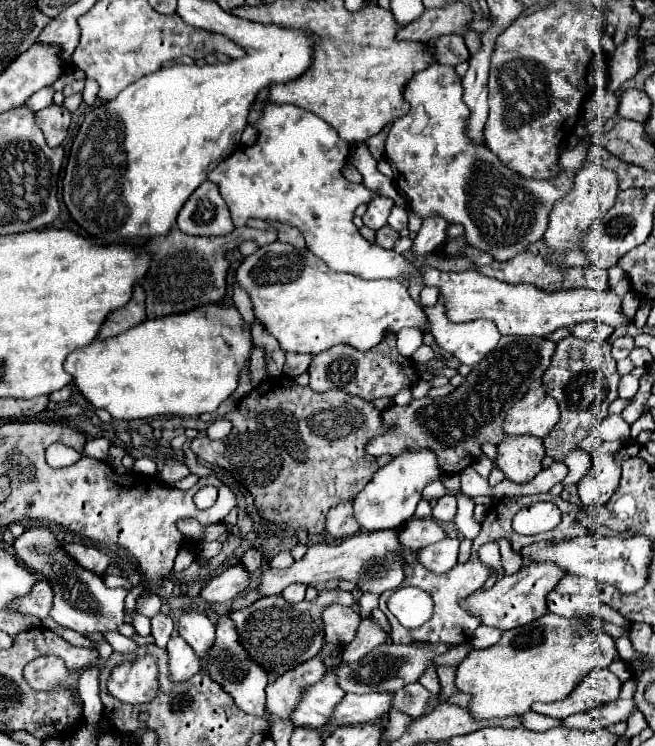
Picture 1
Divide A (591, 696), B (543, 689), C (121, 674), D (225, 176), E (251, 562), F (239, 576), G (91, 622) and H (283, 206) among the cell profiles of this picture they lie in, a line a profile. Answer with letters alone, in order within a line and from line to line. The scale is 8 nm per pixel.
A
B
C
D H
E
F
G

